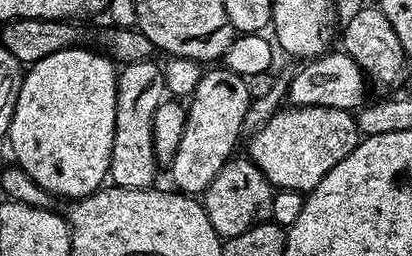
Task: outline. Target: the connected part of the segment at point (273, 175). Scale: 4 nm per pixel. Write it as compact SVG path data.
M292 106L280 108L262 128L249 135L248 157L278 190L314 190L357 148L360 141L355 115L349 110L323 106Z

